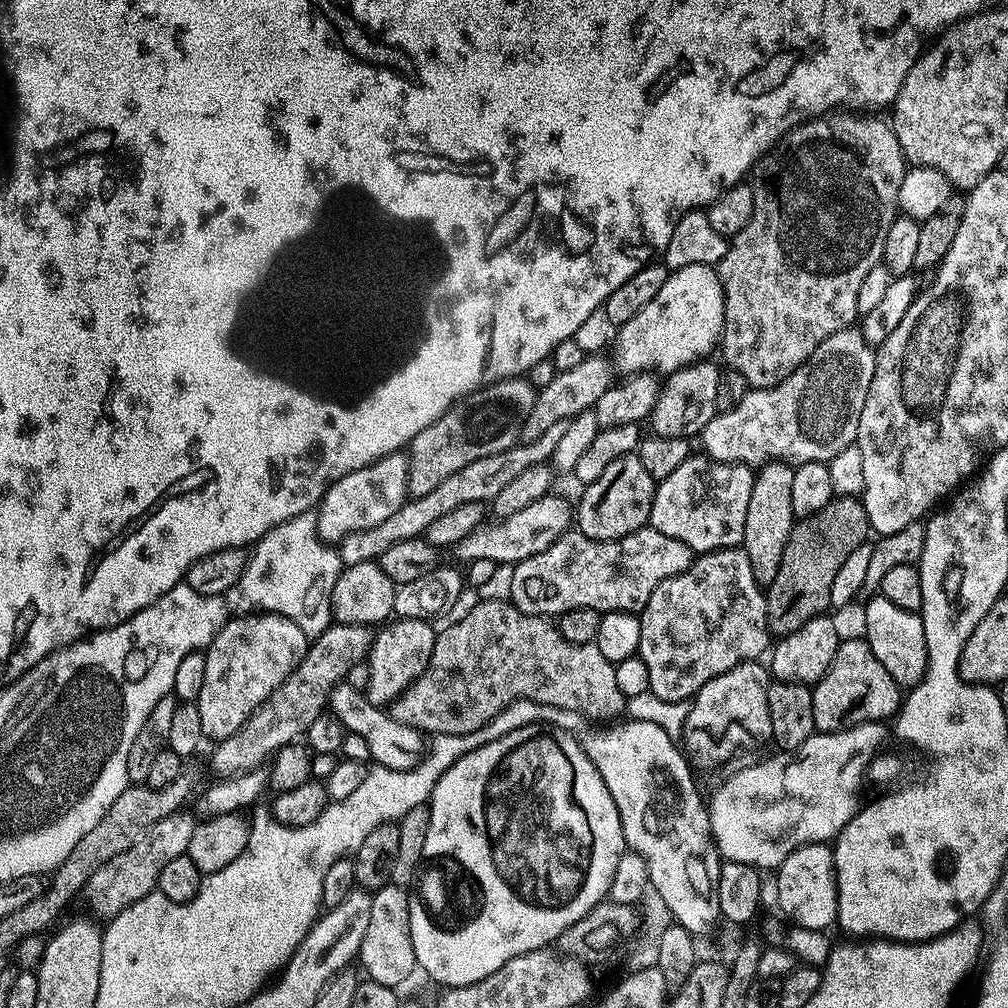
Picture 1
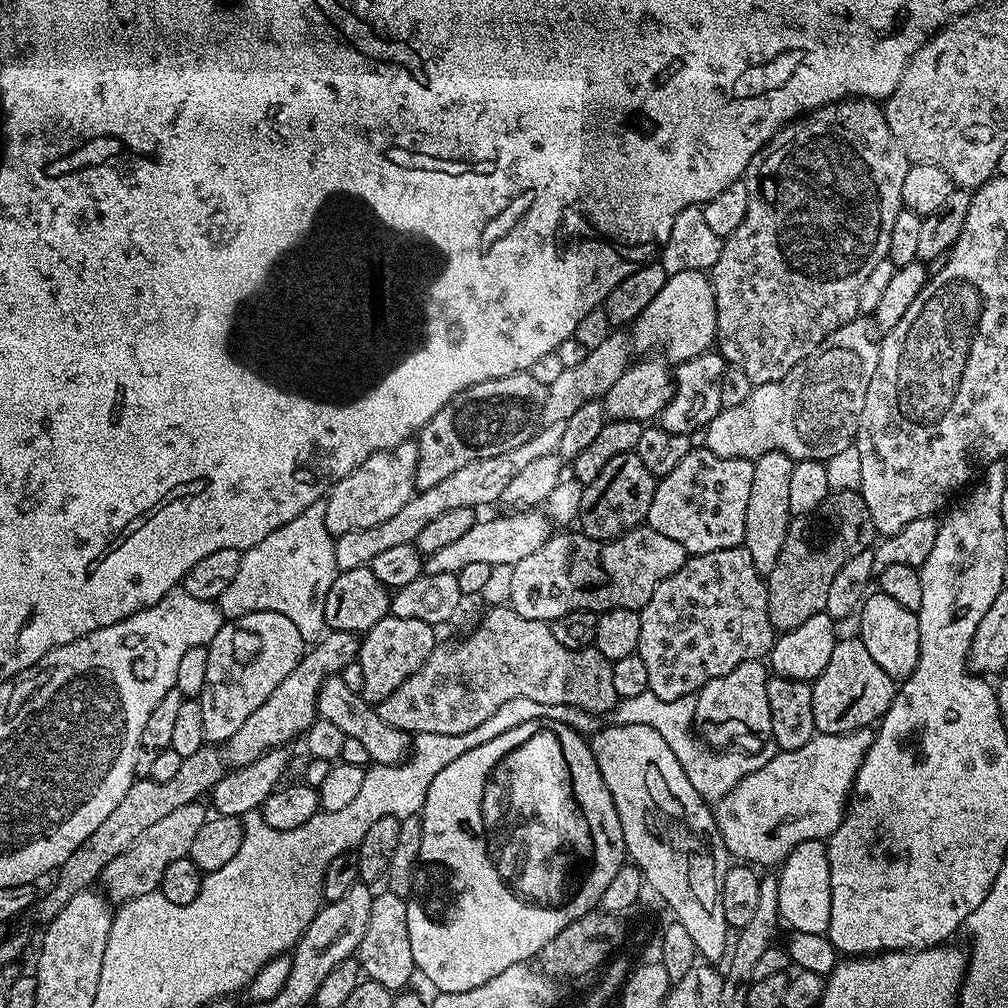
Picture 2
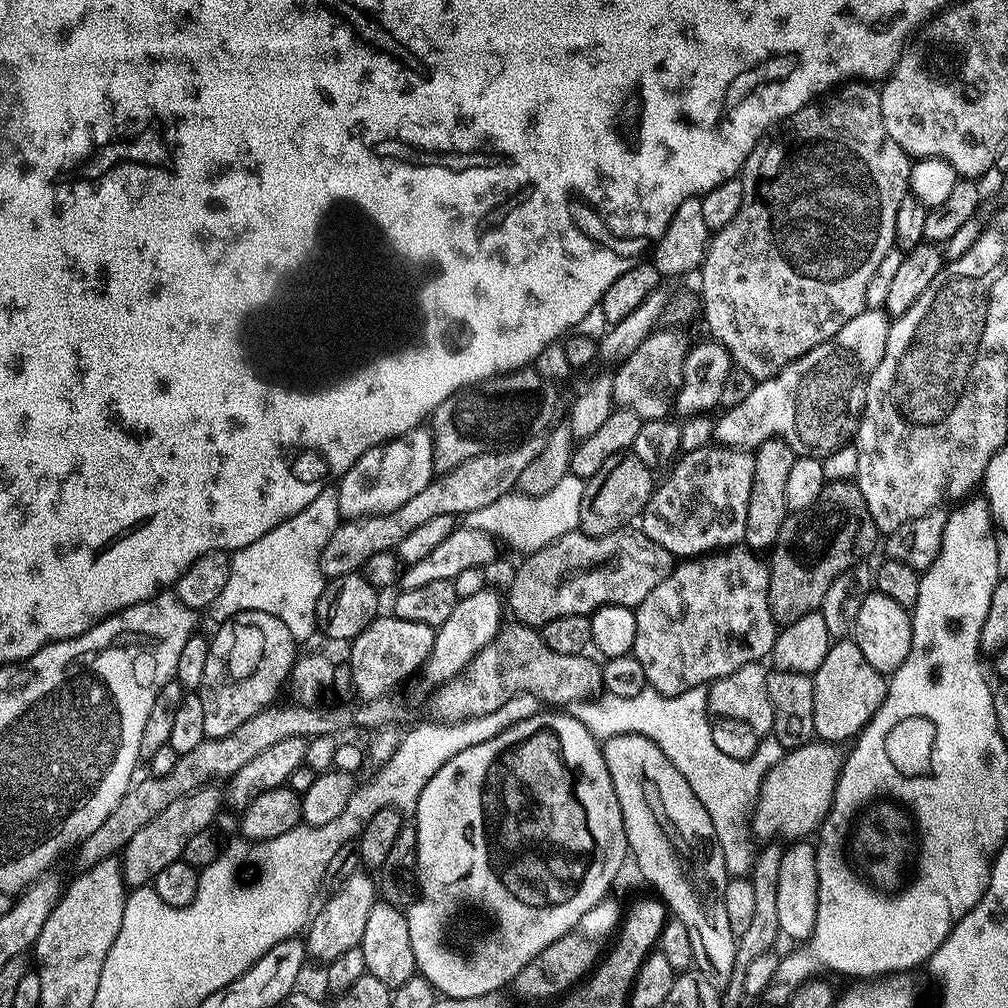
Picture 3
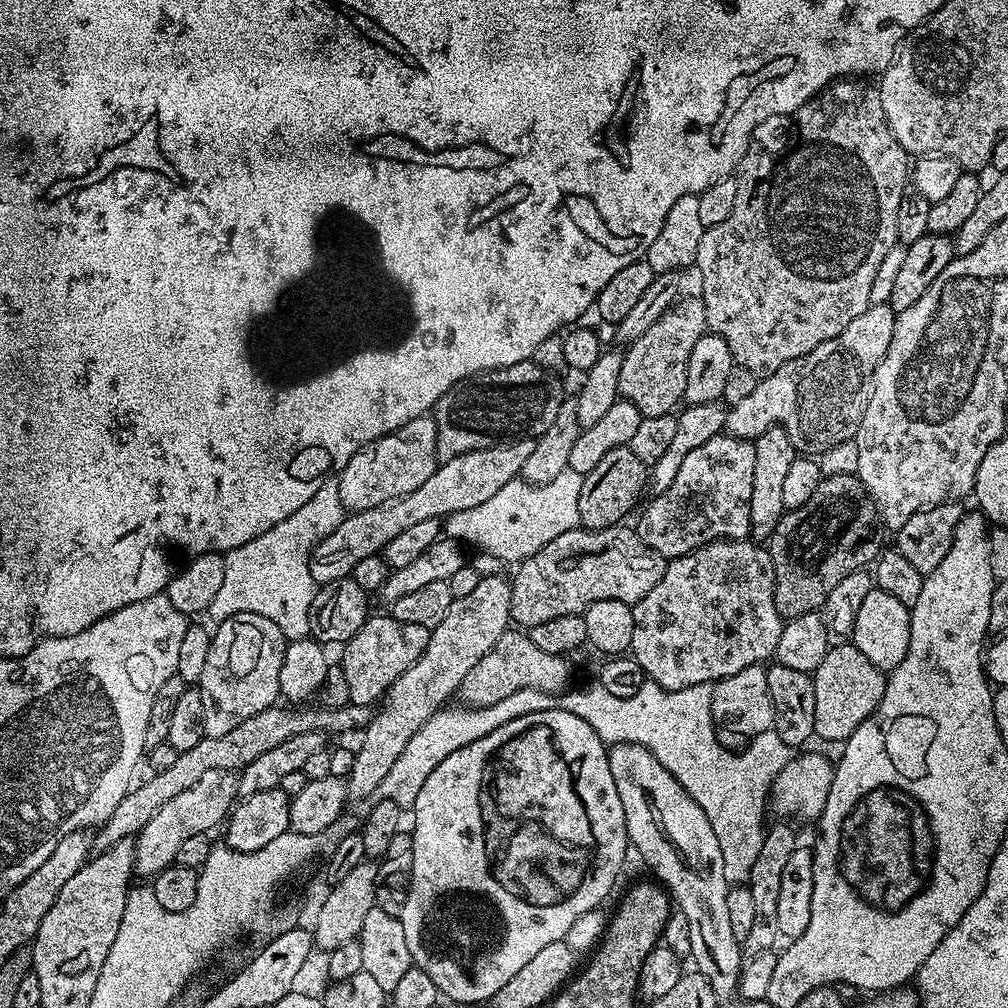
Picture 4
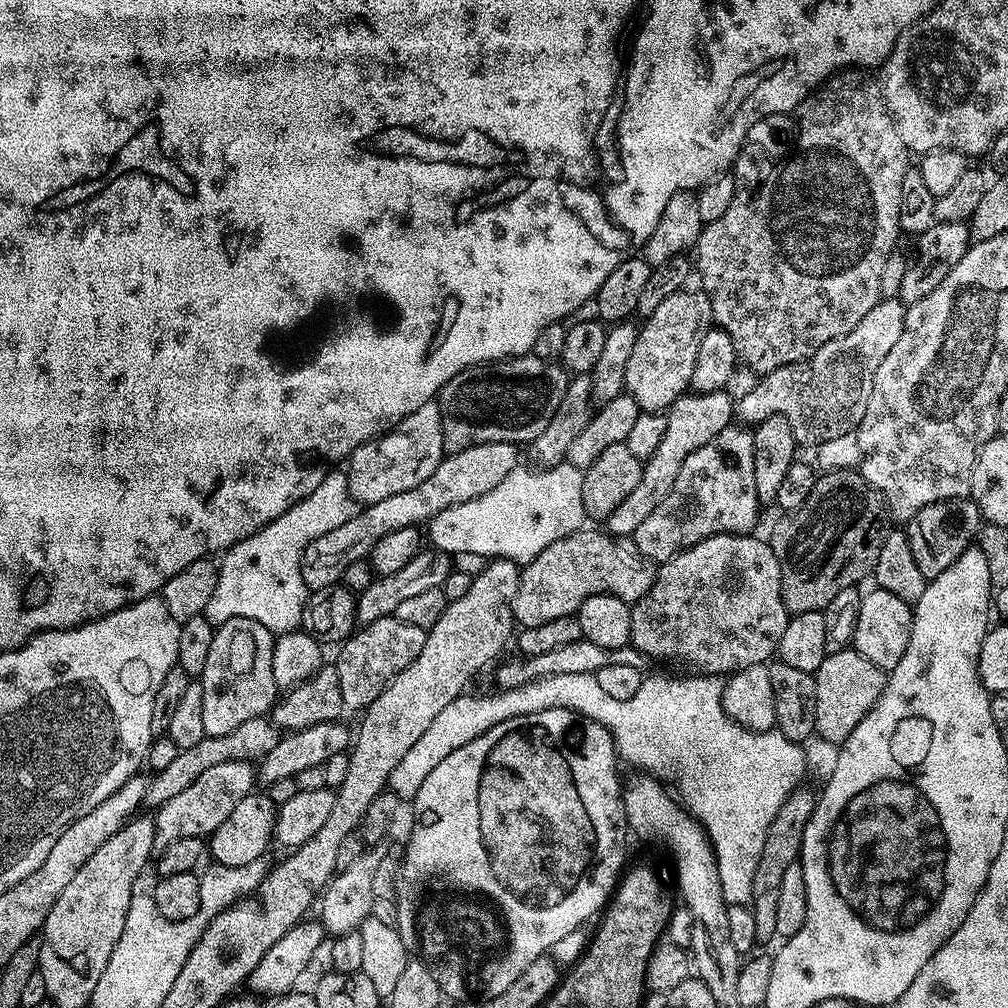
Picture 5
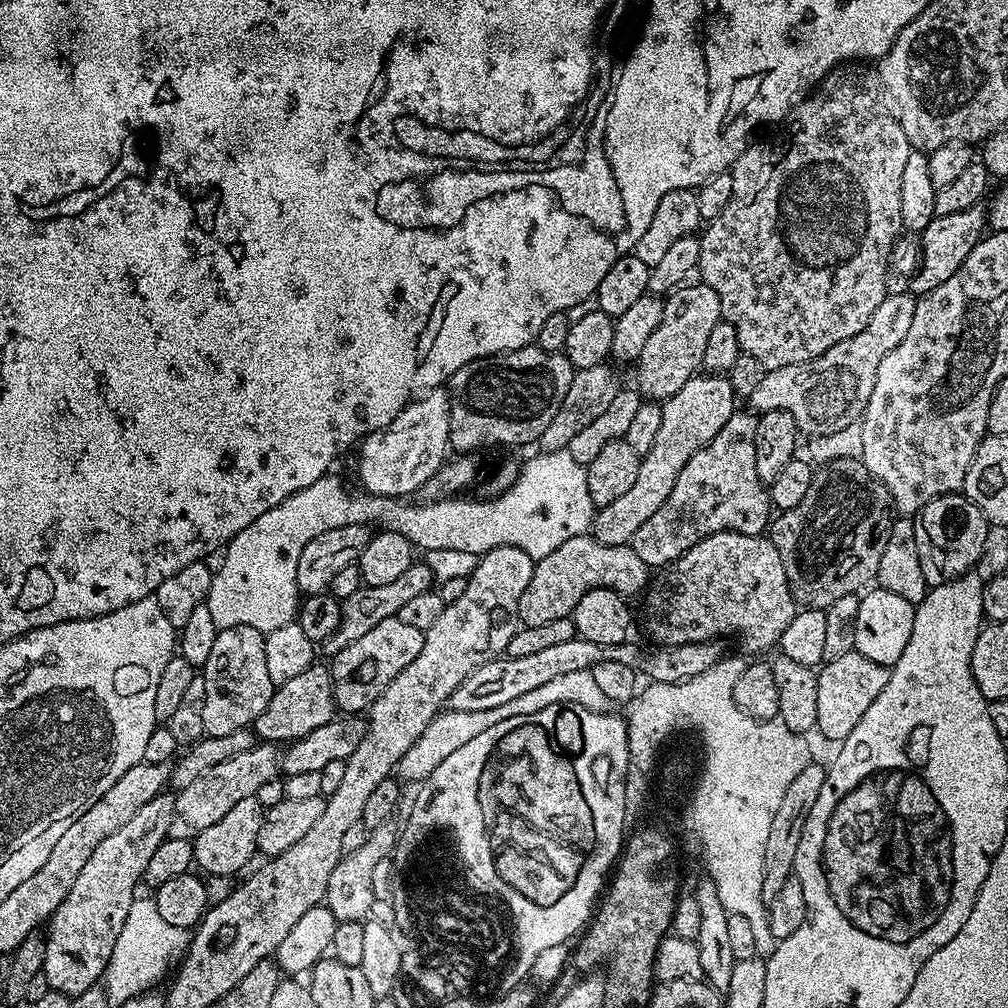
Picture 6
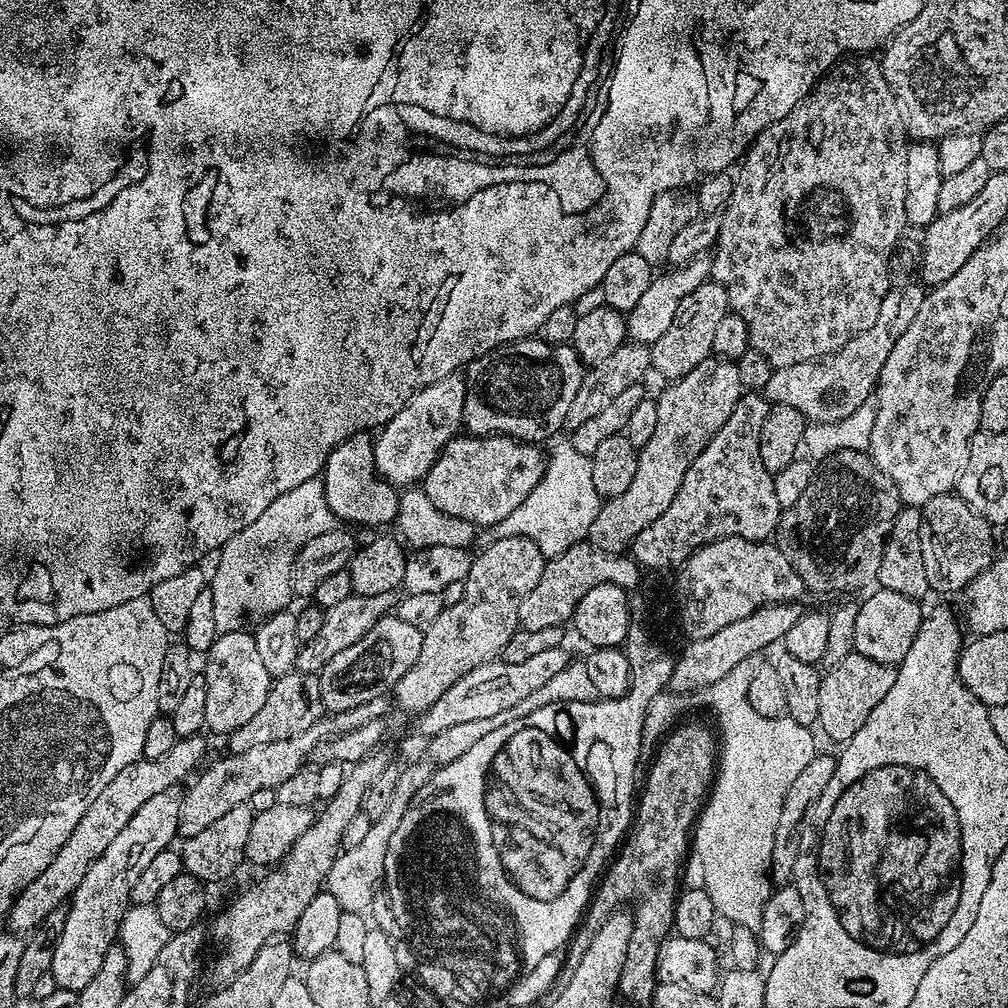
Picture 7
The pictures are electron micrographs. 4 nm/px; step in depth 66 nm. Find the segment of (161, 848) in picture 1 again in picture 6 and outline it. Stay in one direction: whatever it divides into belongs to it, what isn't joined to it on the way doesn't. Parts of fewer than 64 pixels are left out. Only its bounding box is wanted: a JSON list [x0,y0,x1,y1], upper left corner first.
[169,742,282,840]

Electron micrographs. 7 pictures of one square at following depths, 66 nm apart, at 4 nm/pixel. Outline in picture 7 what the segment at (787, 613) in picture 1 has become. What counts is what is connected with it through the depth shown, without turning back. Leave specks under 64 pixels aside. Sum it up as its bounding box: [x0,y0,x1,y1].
[774,450,901,594]

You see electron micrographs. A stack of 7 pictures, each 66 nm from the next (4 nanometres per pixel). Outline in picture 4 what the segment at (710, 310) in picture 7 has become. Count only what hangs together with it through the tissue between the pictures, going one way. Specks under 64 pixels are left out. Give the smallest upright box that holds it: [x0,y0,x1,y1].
[618,295,708,416]

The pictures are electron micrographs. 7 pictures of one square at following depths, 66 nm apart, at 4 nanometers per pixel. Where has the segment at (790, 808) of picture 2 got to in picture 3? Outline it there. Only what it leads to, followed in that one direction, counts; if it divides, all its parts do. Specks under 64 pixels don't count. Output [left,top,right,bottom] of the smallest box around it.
[750,742,842,842]

